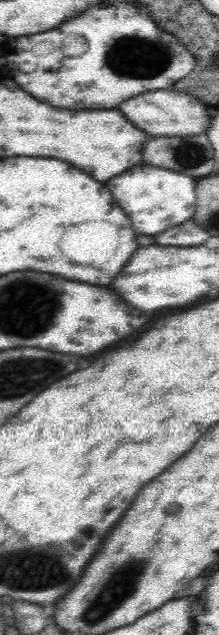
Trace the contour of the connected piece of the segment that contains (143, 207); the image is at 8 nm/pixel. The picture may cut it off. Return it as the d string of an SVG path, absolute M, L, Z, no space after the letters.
M140 164L128 172L108 180L108 188L117 204L126 212L132 222L132 228L144 236L156 236L172 226L178 226L194 216L196 210L195 177L166 168Z

